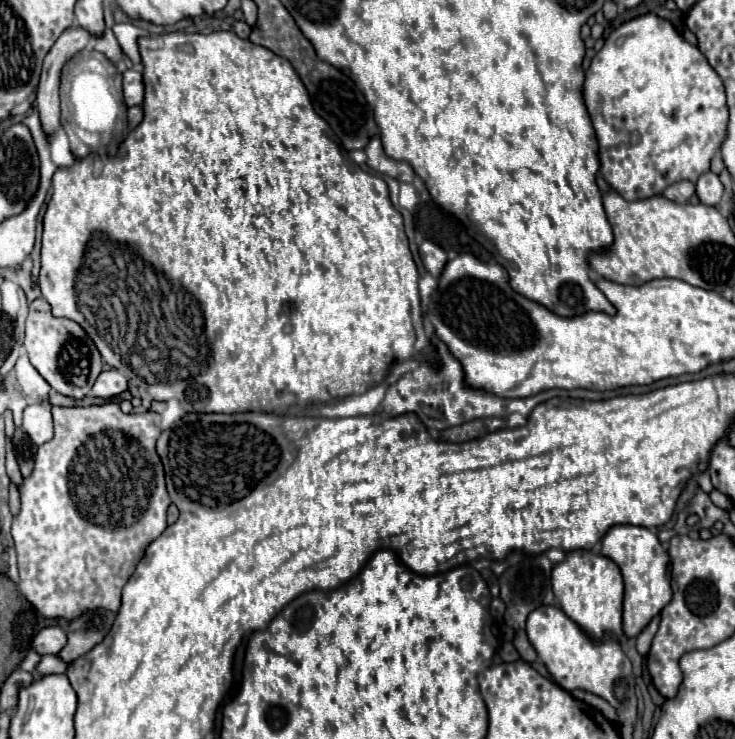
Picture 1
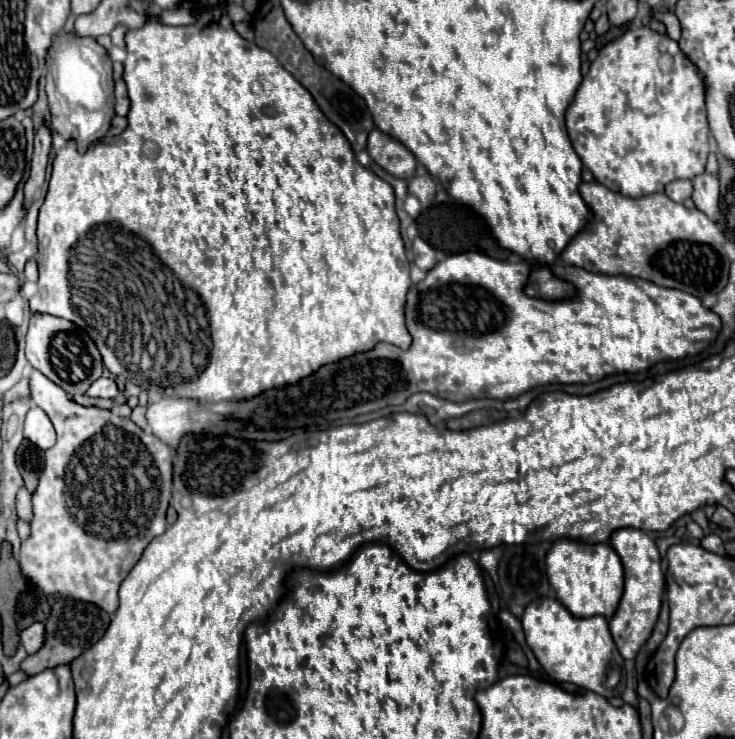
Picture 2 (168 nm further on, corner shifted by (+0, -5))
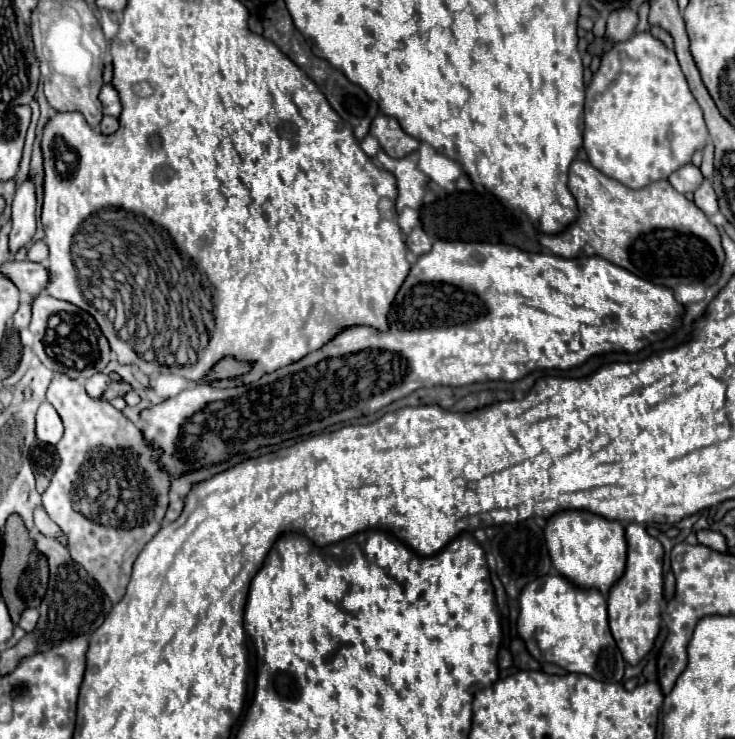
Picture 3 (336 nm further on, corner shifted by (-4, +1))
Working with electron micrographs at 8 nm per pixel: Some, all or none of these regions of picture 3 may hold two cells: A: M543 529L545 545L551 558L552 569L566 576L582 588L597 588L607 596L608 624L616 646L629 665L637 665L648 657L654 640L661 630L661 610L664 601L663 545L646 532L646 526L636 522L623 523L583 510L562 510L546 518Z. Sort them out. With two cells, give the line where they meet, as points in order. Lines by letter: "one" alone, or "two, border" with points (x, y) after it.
A: two, border (626, 523), (624, 526), (626, 539), (625, 566), (622, 574), (611, 585), (606, 595)

